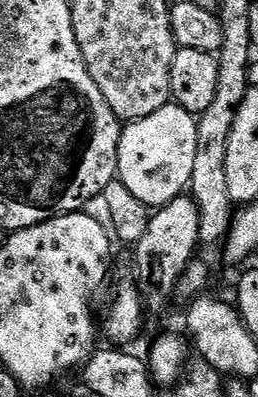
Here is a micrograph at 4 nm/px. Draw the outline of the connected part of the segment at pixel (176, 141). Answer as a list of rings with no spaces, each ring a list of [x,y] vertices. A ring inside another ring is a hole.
[[[177,103],[160,107],[156,115],[148,115],[139,121],[129,122],[122,130],[122,138],[118,144],[118,176],[117,180],[132,195],[147,207],[161,207],[172,199],[183,196],[187,192],[192,175],[192,163],[196,163],[196,139],[198,138],[198,122],[195,114],[181,109]]]

